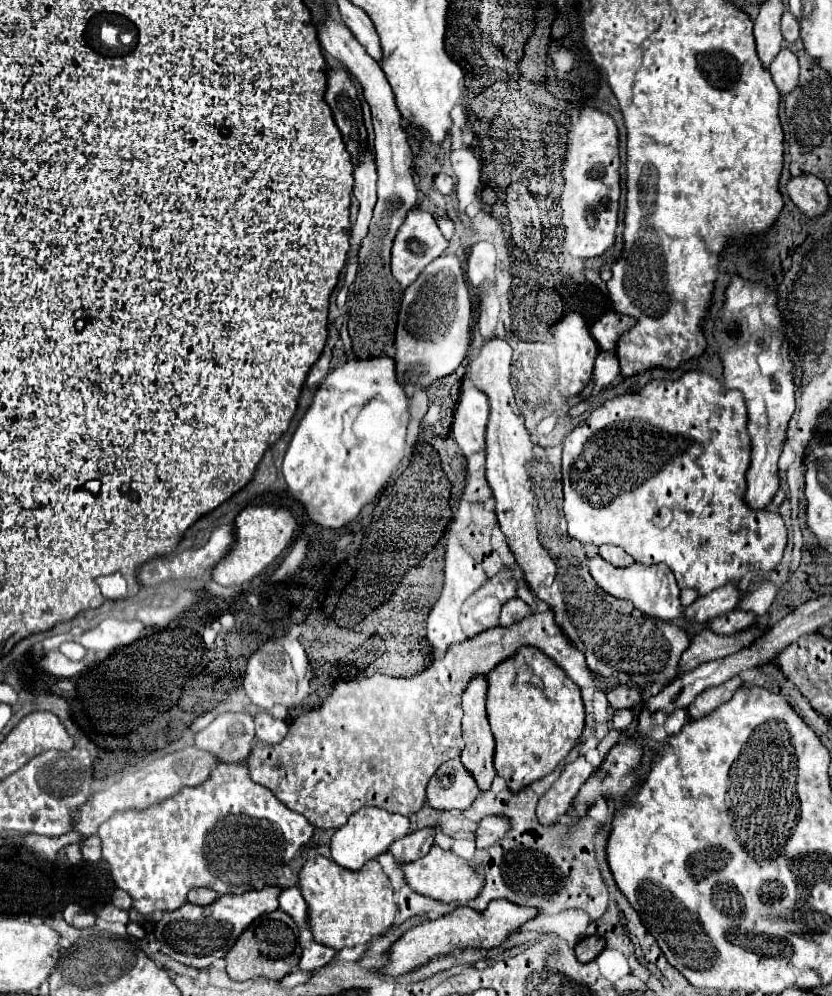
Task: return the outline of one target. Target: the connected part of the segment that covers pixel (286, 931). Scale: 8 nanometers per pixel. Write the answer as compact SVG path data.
M277 912L277 918L261 918L255 924L251 924L233 944L233 948L227 952L227 974L233 980L249 980L257 976L265 976L269 980L281 980L285 974L289 974L301 958L299 948L299 936L295 936L293 920L285 912Z

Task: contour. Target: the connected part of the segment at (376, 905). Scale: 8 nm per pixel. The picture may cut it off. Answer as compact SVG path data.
M317 856L303 864L299 872L299 888L309 906L309 930L317 942L335 950L369 944L373 936L383 934L395 920L393 886L377 860L369 860L359 872L349 872L339 864L333 864L329 858Z

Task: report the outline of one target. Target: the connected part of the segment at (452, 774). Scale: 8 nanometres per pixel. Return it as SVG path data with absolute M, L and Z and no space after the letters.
M453 758L435 772L435 776L429 780L427 786L427 802L433 808L439 810L465 810L473 804L473 800L479 796L477 782L469 772L465 772L465 766L459 758Z

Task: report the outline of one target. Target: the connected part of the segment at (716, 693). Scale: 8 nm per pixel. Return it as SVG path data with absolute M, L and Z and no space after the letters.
M734 676L727 680L725 684L721 684L721 686L707 688L707 690L701 693L701 696L697 696L695 702L687 708L689 716L691 716L691 718L703 718L705 714L713 712L717 706L721 706L721 704L725 704L727 700L731 700L731 696L735 694L735 690L741 685L742 680L740 677Z

